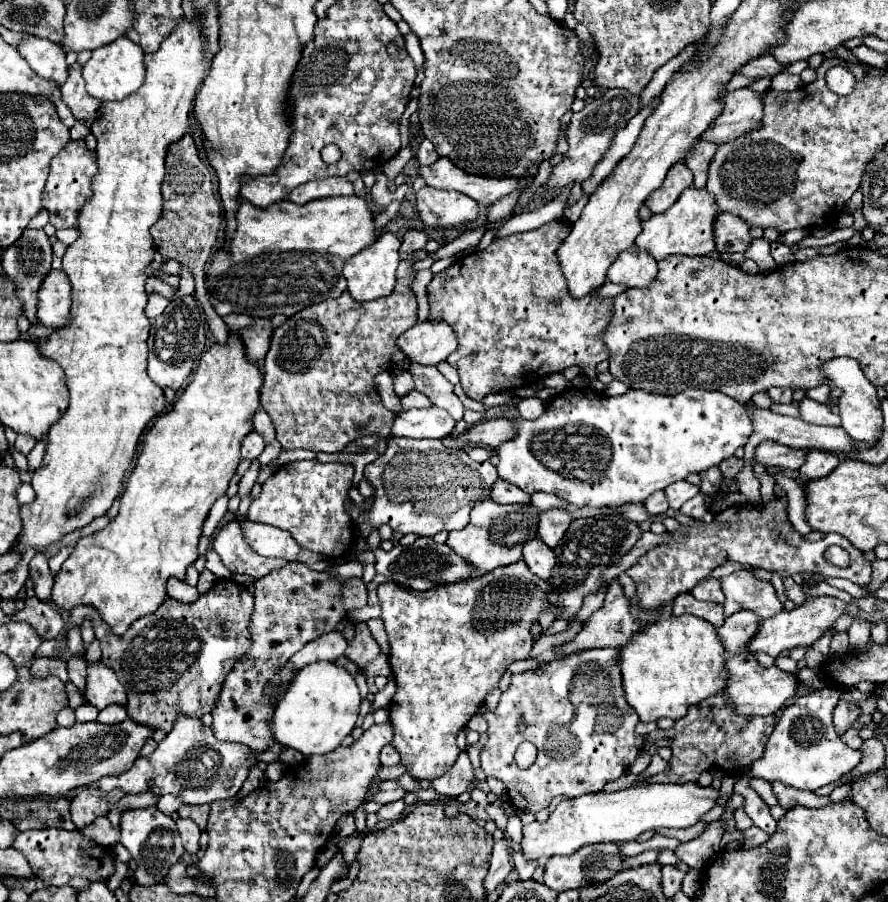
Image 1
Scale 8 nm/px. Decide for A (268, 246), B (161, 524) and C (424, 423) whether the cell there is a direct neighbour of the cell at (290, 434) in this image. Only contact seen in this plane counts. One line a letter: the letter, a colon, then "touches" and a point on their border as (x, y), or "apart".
A: touches (317, 302)
B: touches (261, 385)
C: touches (391, 425)

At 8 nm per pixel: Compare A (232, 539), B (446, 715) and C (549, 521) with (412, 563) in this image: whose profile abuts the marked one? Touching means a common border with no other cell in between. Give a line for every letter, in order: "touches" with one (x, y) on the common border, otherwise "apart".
A: apart
B: touches (442, 584)
C: apart

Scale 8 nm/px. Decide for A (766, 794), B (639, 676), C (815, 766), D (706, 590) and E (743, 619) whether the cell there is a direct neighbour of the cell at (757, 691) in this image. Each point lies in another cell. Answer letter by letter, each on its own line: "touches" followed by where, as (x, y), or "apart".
A: apart
B: touches (727, 674)
C: touches (786, 705)
D: apart
E: touches (736, 652)

